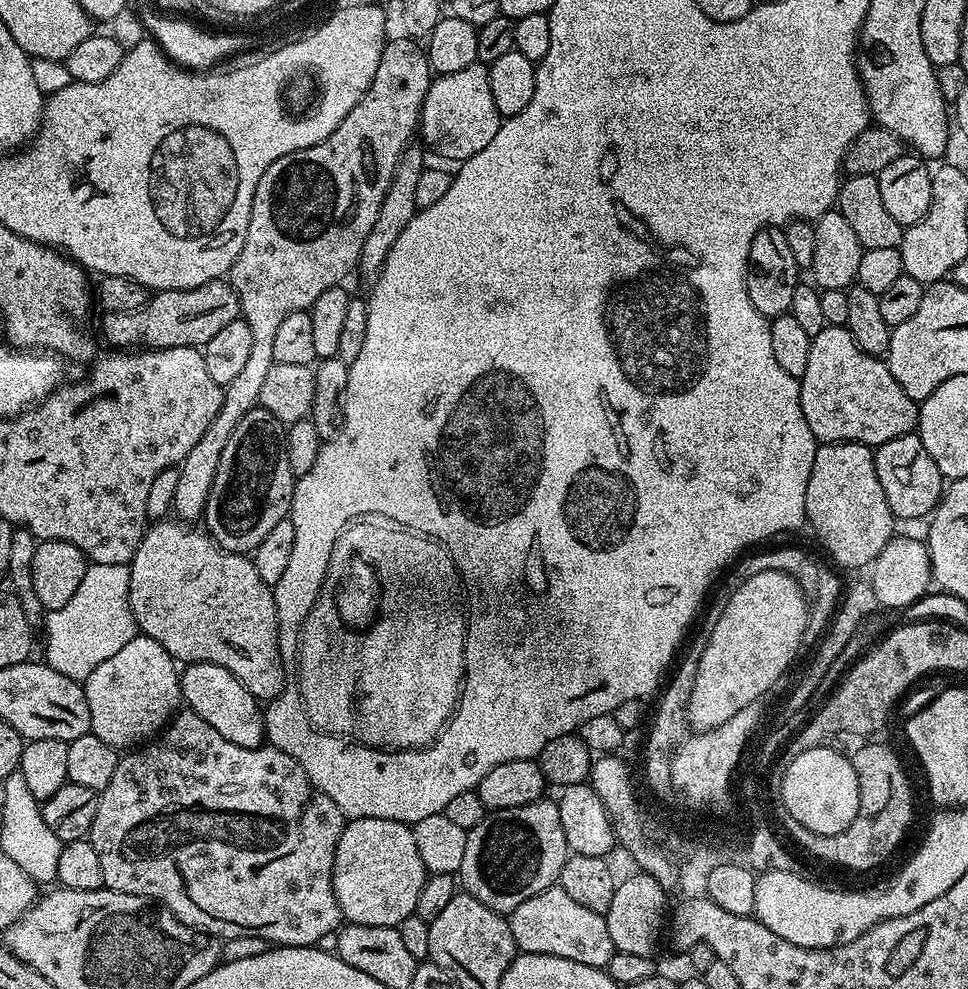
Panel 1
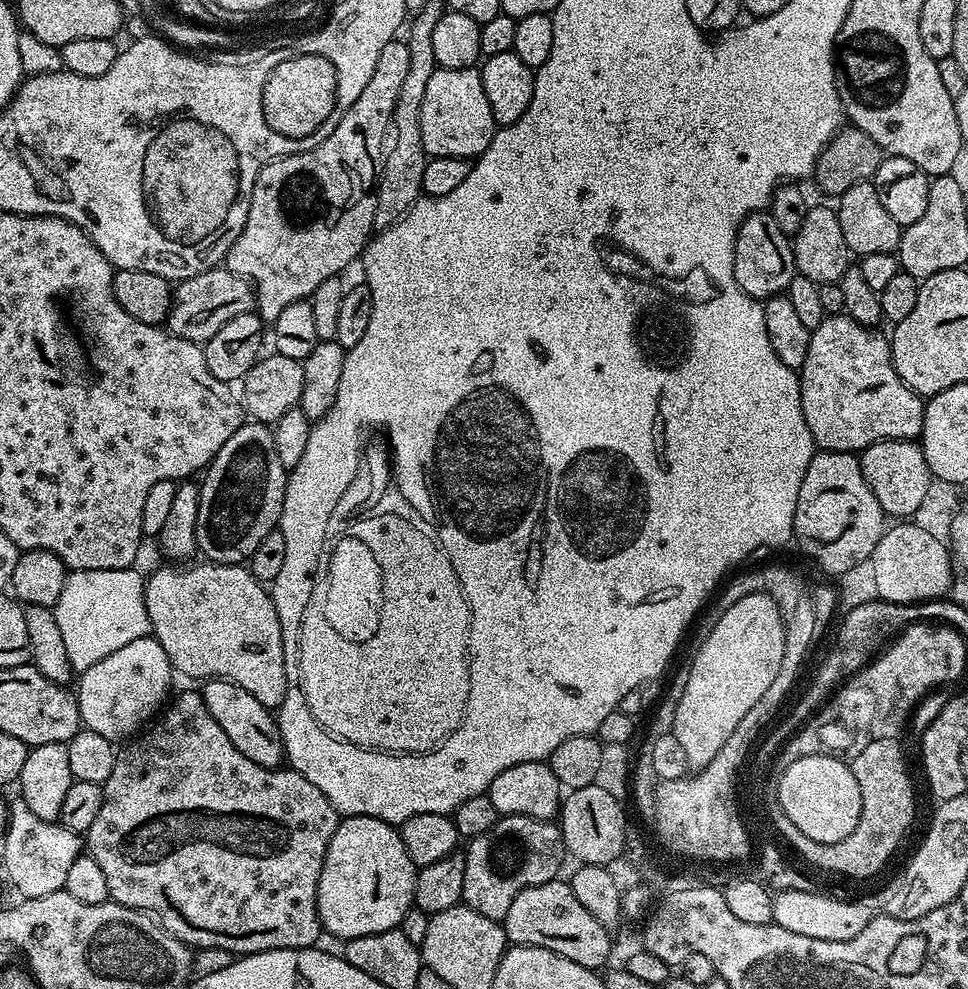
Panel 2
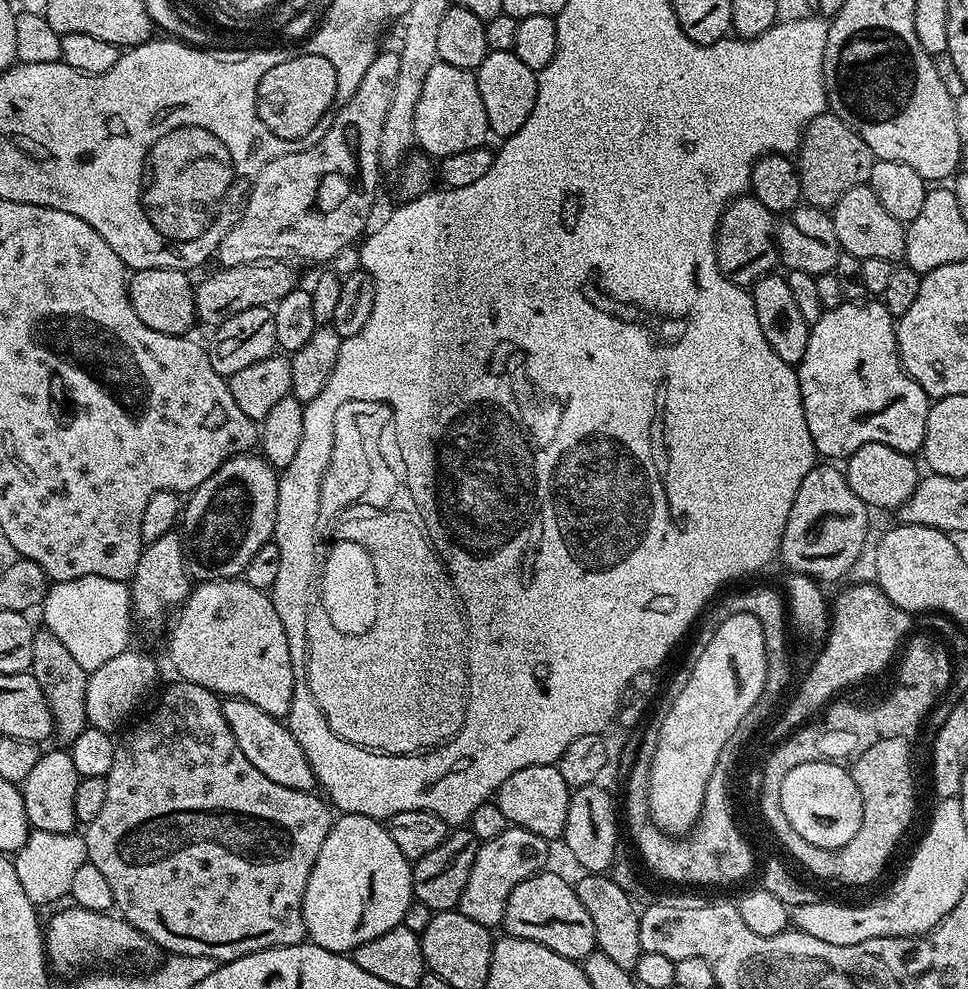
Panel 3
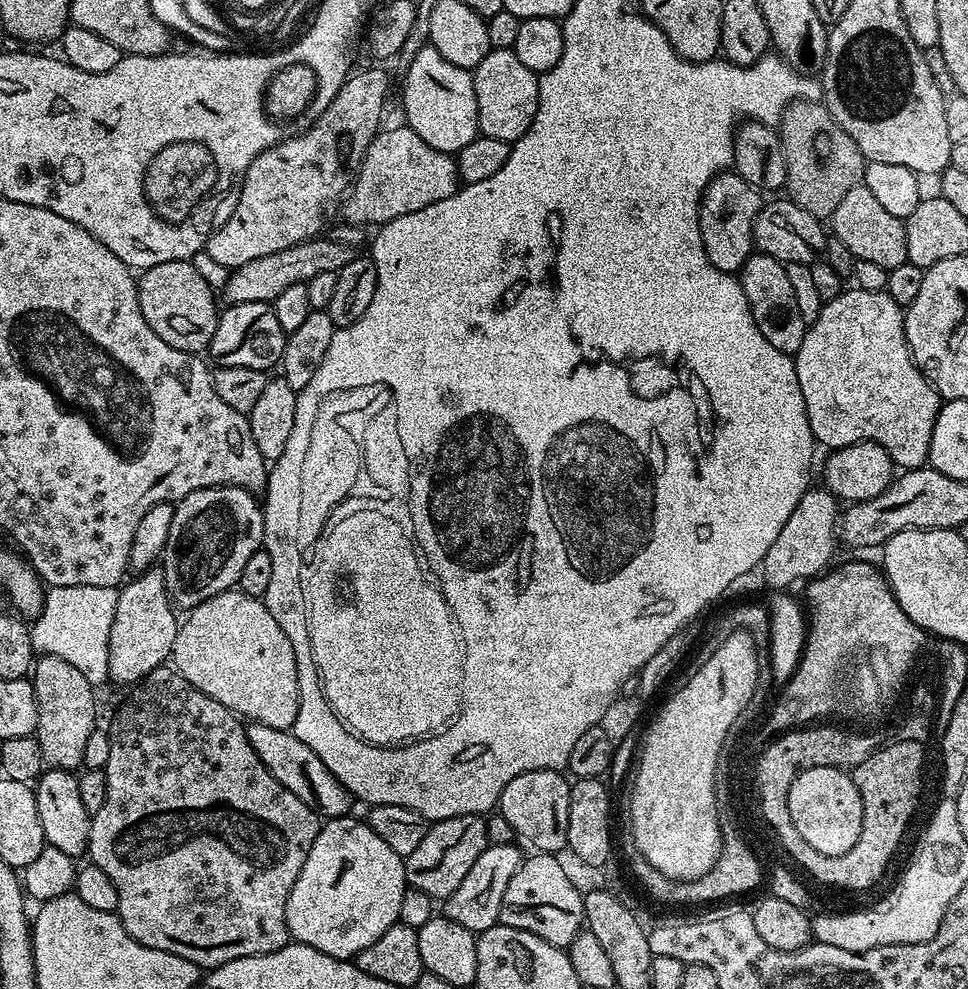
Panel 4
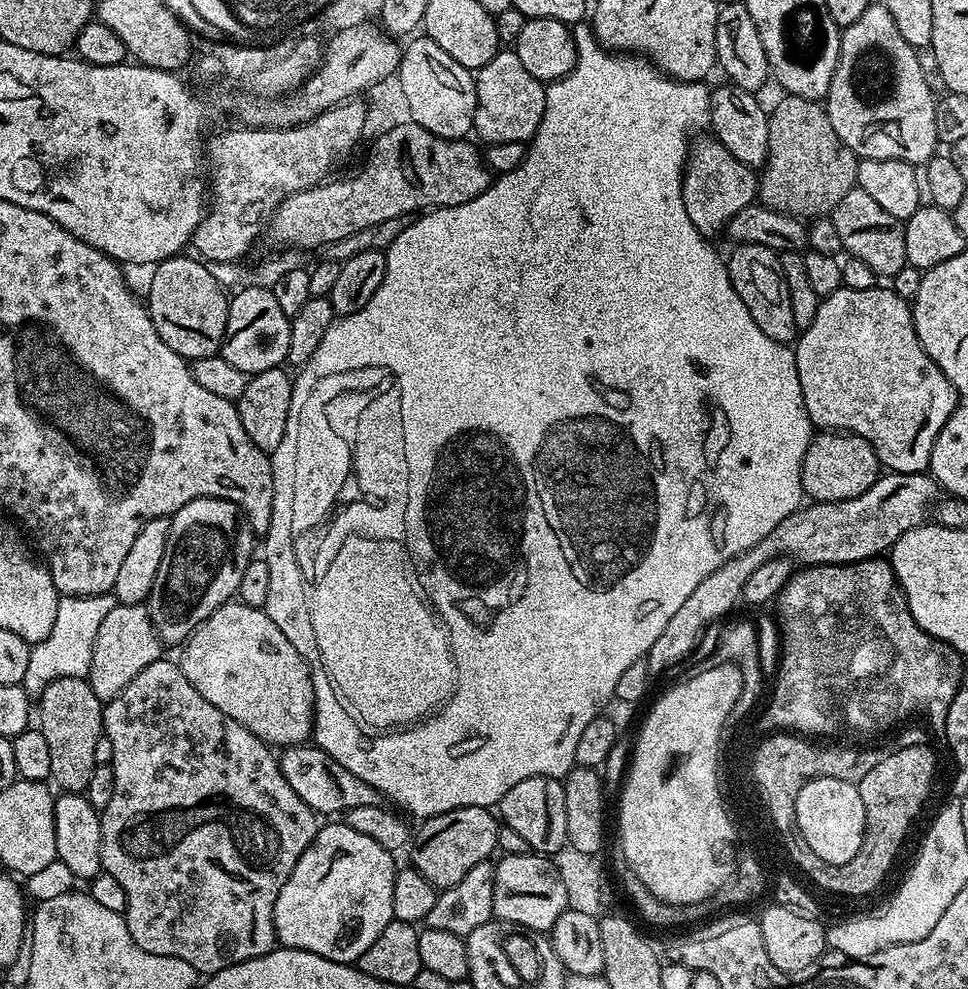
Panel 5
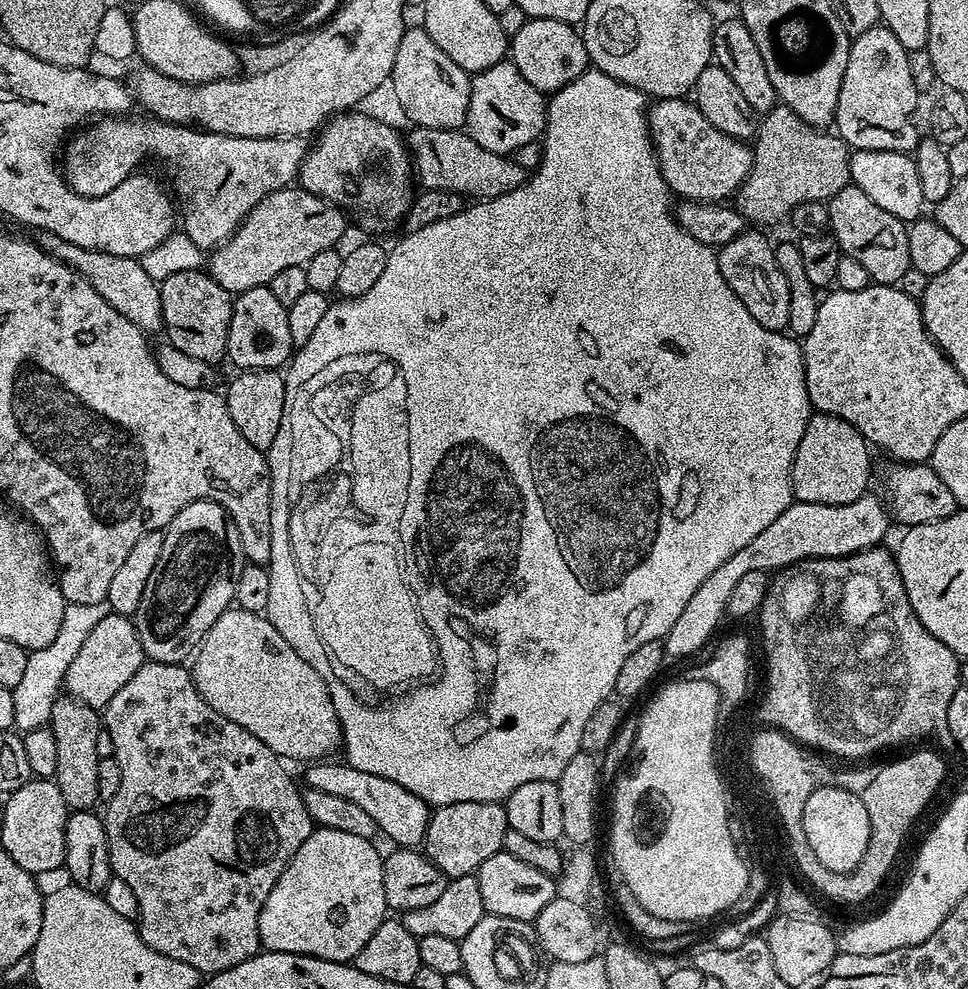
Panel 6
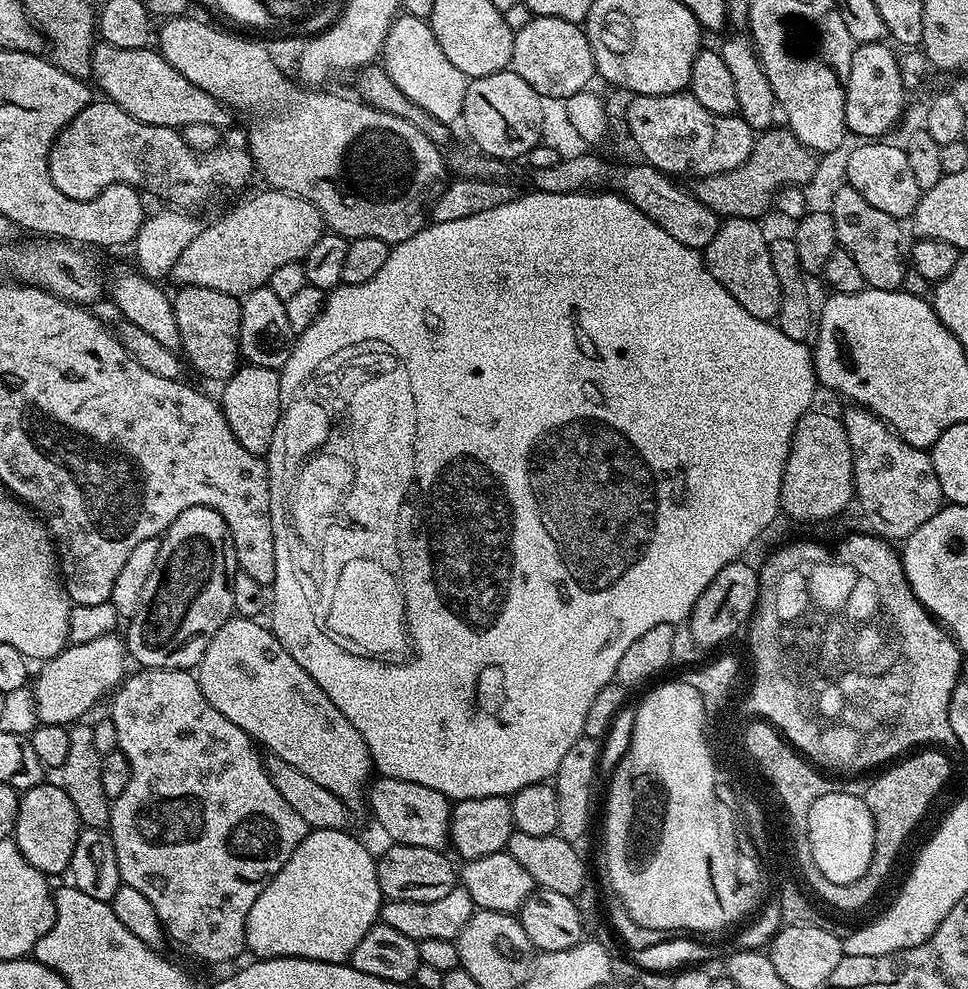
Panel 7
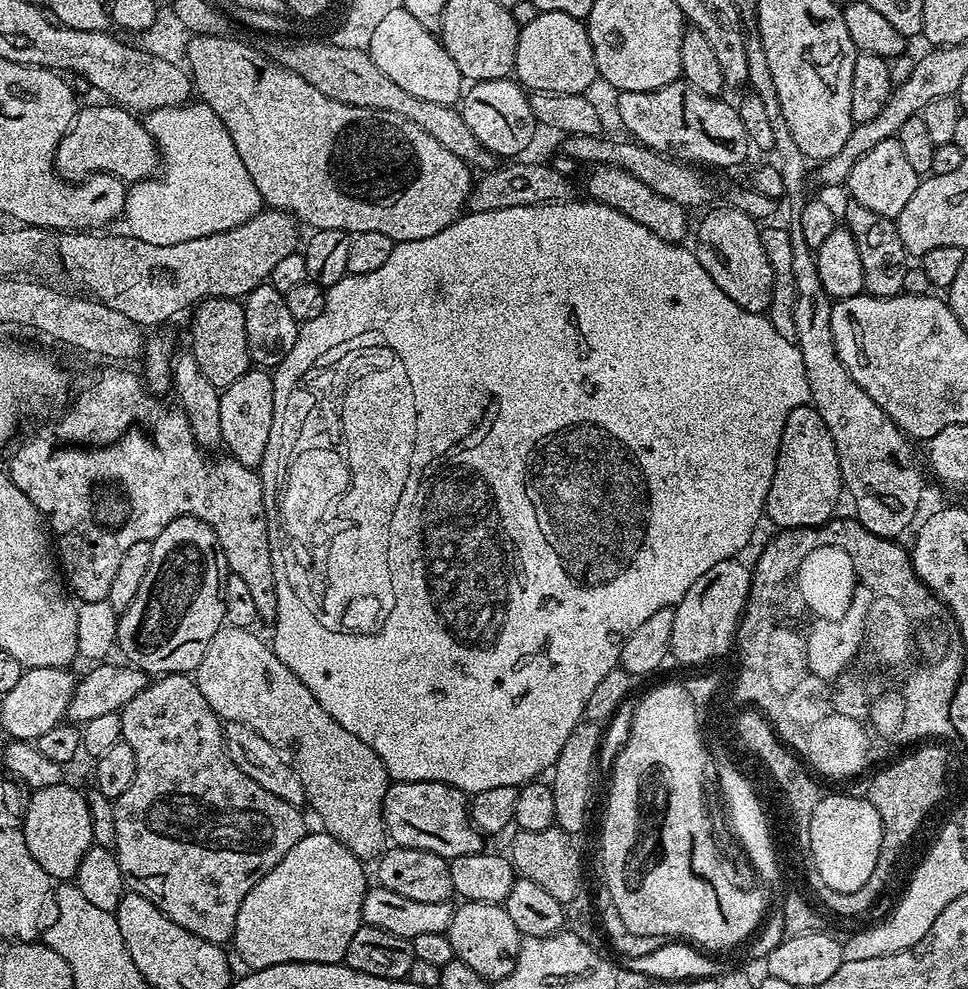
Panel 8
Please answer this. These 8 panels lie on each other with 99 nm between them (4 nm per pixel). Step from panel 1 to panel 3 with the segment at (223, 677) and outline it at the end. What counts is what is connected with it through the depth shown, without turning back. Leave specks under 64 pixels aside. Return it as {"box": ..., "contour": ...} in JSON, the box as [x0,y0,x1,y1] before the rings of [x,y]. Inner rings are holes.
{"box":[223,696,317,791],"contour":[[[233,696],[223,701],[226,722],[234,734],[234,742],[238,742],[238,750],[250,758],[250,763],[257,770],[262,770],[270,782],[278,782],[278,786],[290,786],[290,790],[313,791],[317,787],[314,770],[310,770],[310,762],[306,762],[306,754],[302,754],[302,746],[290,734],[287,723],[283,719],[266,714],[254,706],[254,702],[246,702],[240,696]]]}

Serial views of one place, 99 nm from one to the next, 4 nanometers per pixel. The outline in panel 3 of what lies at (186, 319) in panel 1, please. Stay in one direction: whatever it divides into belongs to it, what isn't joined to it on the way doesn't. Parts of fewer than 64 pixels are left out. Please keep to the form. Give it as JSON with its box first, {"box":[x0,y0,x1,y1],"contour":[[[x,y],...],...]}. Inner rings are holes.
{"box":[194,260,298,326],"contour":[[[259,260],[242,266],[217,267],[217,272],[210,273],[201,284],[197,283],[195,285],[194,311],[197,321],[201,325],[204,323],[212,324],[211,326],[219,326],[223,320],[230,319],[230,317],[242,310],[275,306],[279,300],[286,298],[286,294],[290,294],[290,290],[294,290],[298,286],[296,272],[292,268],[295,267],[287,260]]]}

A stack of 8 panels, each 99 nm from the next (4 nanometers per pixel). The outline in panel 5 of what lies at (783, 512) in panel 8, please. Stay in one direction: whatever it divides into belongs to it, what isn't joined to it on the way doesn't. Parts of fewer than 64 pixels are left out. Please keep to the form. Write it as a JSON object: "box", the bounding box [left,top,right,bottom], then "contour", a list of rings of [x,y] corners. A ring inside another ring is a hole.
{"box":[802,430,882,503],"contour":[[[824,430],[813,435],[810,446],[806,450],[806,458],[802,458],[802,486],[804,495],[809,501],[824,501],[836,503],[839,500],[857,498],[860,494],[866,494],[870,486],[882,475],[882,465],[876,456],[876,451],[866,442],[866,438],[853,436],[846,432]]]}

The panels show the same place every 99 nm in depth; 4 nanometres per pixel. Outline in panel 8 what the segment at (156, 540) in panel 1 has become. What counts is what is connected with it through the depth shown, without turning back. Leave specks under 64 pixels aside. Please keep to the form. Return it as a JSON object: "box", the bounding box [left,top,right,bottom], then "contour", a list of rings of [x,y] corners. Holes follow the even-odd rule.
{"box":[194,626,390,862],"contour":[[[225,626],[210,638],[210,646],[206,654],[202,654],[202,662],[196,667],[194,679],[198,690],[202,690],[202,698],[210,702],[210,710],[214,710],[221,721],[250,726],[266,742],[285,753],[292,769],[300,776],[307,803],[312,803],[314,811],[320,815],[323,831],[334,837],[342,846],[350,849],[354,855],[368,862],[379,857],[386,848],[384,831],[384,799],[390,783],[386,766],[382,766],[382,758],[362,742],[346,726],[334,722],[322,706],[318,706],[318,698],[302,686],[300,679],[289,670],[278,658],[271,643],[267,639],[259,640],[255,631],[247,628]]]}

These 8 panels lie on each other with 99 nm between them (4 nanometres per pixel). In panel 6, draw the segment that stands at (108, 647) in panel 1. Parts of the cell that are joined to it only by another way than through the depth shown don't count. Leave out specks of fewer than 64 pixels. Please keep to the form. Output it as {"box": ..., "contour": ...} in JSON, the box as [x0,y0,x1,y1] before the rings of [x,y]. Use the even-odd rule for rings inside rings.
{"box":[14,603,110,733],"contour":[[[65,603],[62,614],[62,626],[58,626],[58,634],[54,634],[54,642],[50,646],[42,646],[29,651],[26,658],[26,670],[18,686],[14,686],[14,725],[21,733],[29,732],[35,728],[43,728],[51,721],[51,708],[61,695],[64,675],[70,670],[70,662],[82,650],[86,638],[102,618],[110,614],[107,603],[103,604],[69,604]]]}

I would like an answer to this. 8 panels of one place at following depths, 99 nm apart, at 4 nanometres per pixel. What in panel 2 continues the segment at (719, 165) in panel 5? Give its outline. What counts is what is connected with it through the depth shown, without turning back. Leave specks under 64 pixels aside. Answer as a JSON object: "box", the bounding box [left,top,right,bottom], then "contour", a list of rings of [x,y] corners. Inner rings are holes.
{"box":[734,211,798,301],"contour":[[[771,211],[752,212],[740,223],[734,242],[734,278],[746,295],[758,301],[787,293],[790,282],[798,275],[789,233],[774,222]]]}

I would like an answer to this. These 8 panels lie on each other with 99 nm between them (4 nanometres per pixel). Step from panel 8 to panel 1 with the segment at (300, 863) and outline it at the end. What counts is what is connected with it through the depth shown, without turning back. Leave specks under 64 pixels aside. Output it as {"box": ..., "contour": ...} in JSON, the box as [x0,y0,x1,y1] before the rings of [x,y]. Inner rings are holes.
{"box":[332,818,426,928],"contour":[[[386,818],[349,819],[338,838],[332,886],[347,923],[395,928],[416,911],[426,873],[411,827]]]}

